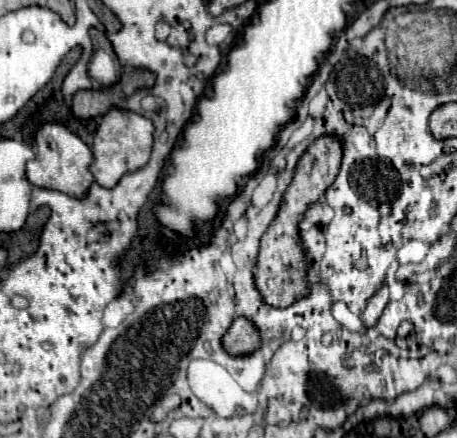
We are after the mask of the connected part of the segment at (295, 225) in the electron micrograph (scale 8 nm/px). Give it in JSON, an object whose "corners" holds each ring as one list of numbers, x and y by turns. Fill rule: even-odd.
{"corners":[[321,135,317,137,311,147,303,153,303,157,297,163,295,175,291,185,283,193,283,203,279,207,277,217,269,225,269,229,261,237,261,247,257,255,257,267,255,267,255,287,261,293,261,299,271,307,289,307,297,299,309,295,309,261,307,253,301,247,301,221,305,217,305,211,319,203,335,181,335,175,339,173,339,163,343,159,343,141,335,139,335,135]]}

